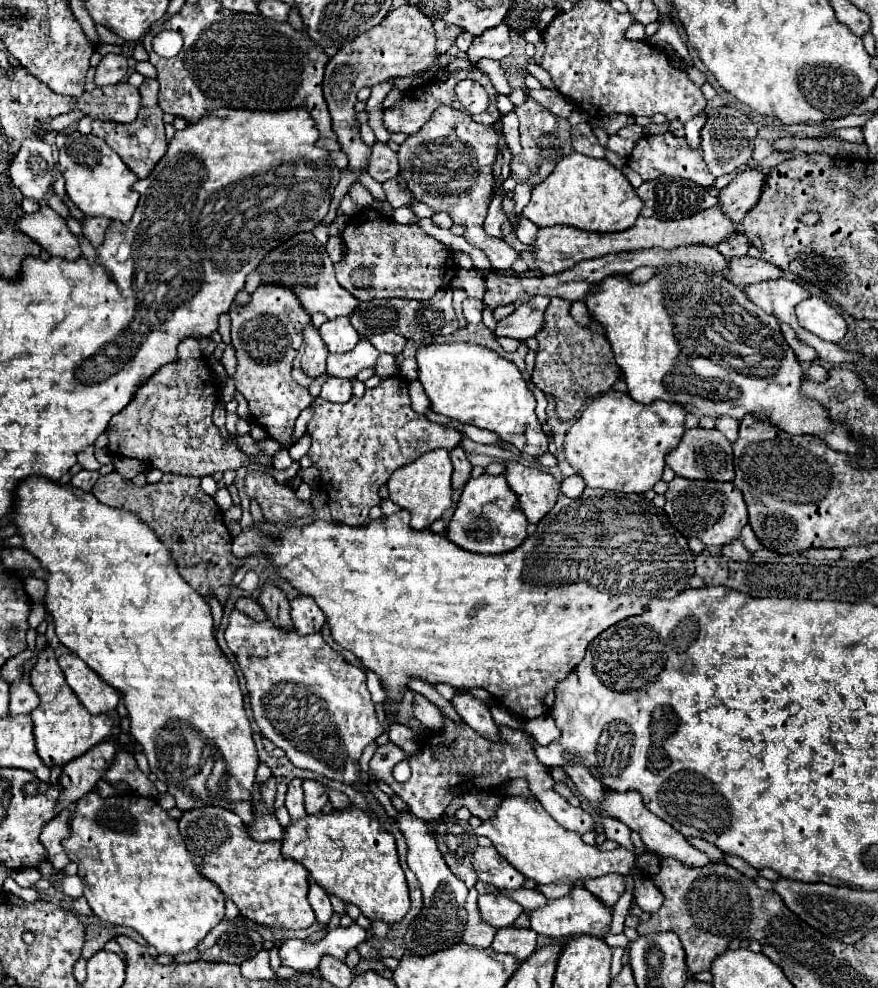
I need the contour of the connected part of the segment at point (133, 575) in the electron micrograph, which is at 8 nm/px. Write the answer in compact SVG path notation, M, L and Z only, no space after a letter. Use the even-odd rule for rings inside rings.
M29 477L29 479L21 481L21 485L17 489L15 525L19 527L19 533L25 539L23 547L27 551L31 551L41 561L43 569L49 571L49 575L47 575L45 609L49 611L49 615L51 615L51 619L55 623L55 633L57 633L59 641L67 649L71 649L77 657L81 657L95 673L99 673L101 679L105 679L111 687L115 687L117 691L121 691L125 695L125 707L127 707L129 721L131 721L131 733L141 743L143 753L149 759L151 773L155 773L157 779L167 785L167 793L171 793L175 797L177 807L181 811L189 811L189 809L207 807L207 805L229 807L229 805L239 803L239 801L251 801L251 793L253 793L253 785L255 785L255 771L257 771L261 761L259 761L259 755L257 755L257 747L255 747L255 741L253 741L249 719L245 715L243 691L239 687L239 679L237 679L235 667L231 665L229 657L217 645L215 627L213 627L213 615L211 615L209 605L177 573L175 561L169 559L169 551L161 545L157 535L139 517L133 517L133 513L123 511L123 509L115 509L115 507L109 507L109 505L103 505L91 493L85 493L85 491L75 489L71 485L59 485L55 481L45 481L43 477ZM211 773L227 773L227 777L231 773L233 775L243 773L243 781L239 785L237 779L225 779L225 777L211 775Z

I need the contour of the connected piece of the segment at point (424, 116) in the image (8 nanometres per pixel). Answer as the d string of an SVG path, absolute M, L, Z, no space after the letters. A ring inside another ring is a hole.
M475 69L475 71L457 71L457 73L453 73L447 81L443 81L443 83L425 83L425 85L421 85L421 87L415 87L415 89L409 89L405 95L403 95L403 99L401 99L401 103L399 105L395 105L395 107L391 107L391 109L385 109L383 111L383 125L385 125L385 129L389 131L389 133L405 133L405 135L411 135L411 133L415 133L417 129L421 129L421 125L431 117L431 113L439 107L439 105L451 105L451 107L461 107L459 105L459 101L457 101L457 97L455 97L455 85L457 85L457 81L461 81L461 79L473 79L473 81L481 81L481 85L487 89L487 93L489 93L489 109L487 109L487 113L489 113L489 117L491 117L491 121L487 119L487 123L495 123L495 121L499 121L499 117L501 117L501 113L499 113L499 109L497 109L497 105L495 105L495 87L491 85L491 81L489 81L489 77L483 73L483 71L479 71L479 69Z

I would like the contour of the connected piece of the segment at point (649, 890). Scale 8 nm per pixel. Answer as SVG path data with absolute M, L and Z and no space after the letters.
M645 877L643 881L637 881L633 895L635 895L635 901L641 905L641 909L649 911L649 913L657 913L659 907L663 905L663 899L665 899L651 877Z

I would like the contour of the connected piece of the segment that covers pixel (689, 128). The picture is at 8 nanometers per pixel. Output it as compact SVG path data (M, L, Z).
M701 113L699 117L695 117L691 123L685 123L685 141L687 145L693 149L699 149L699 131L705 123L705 113Z

